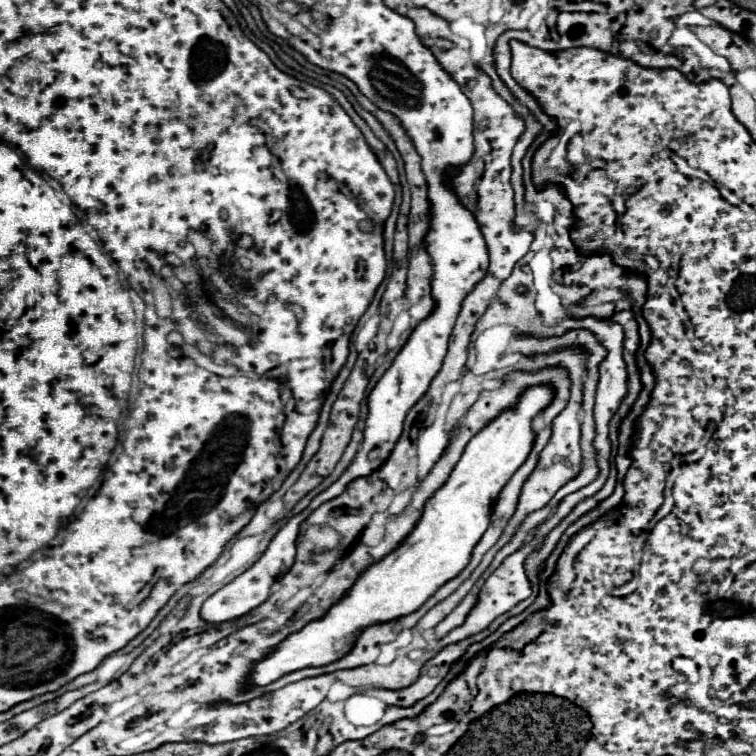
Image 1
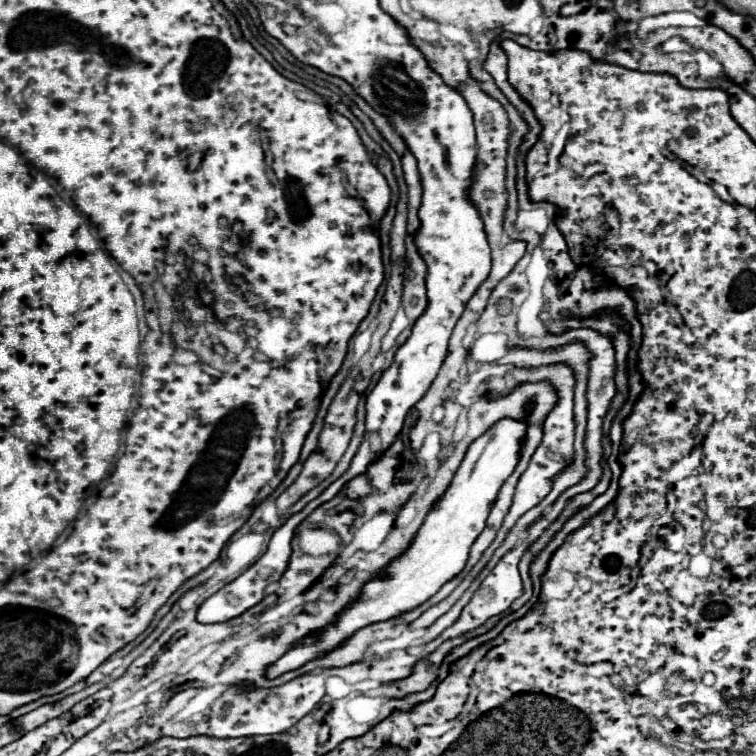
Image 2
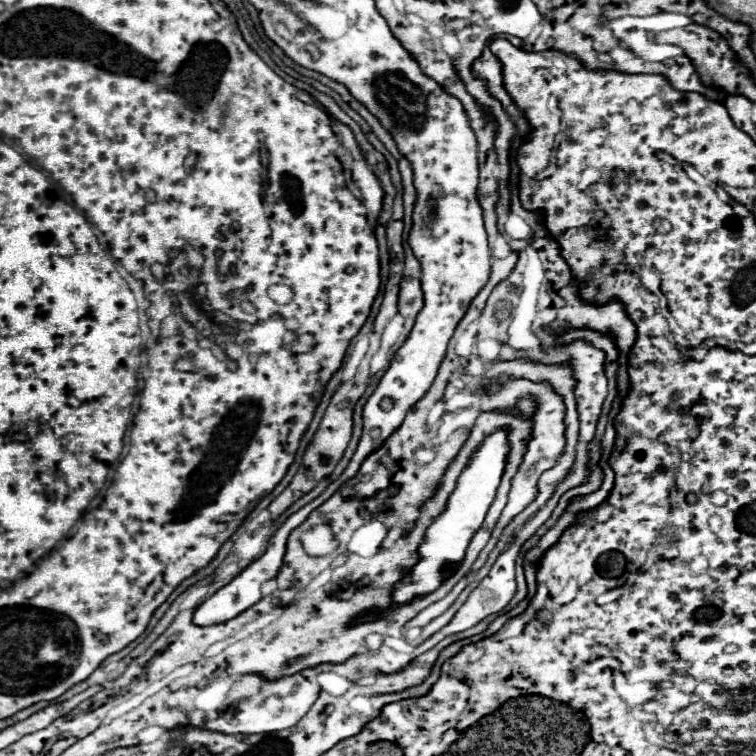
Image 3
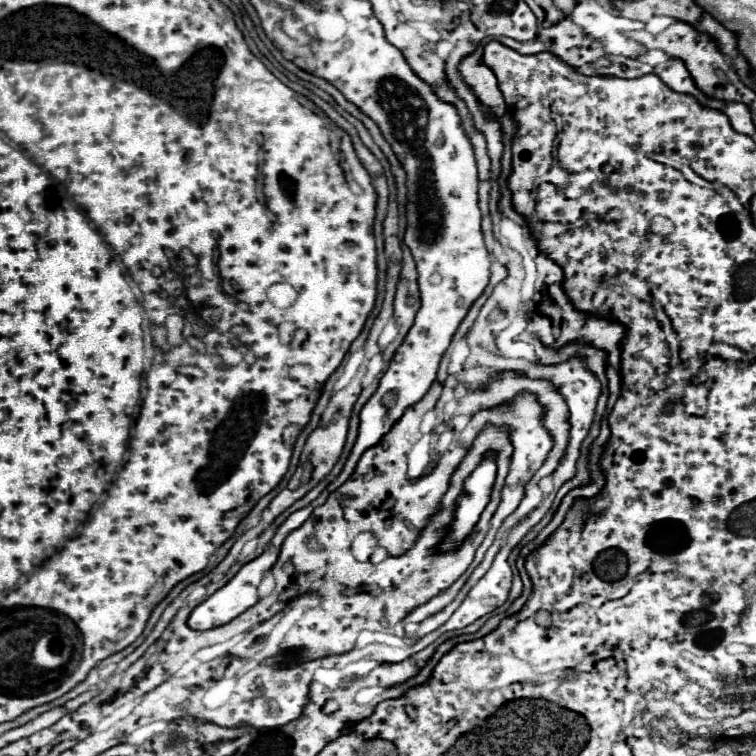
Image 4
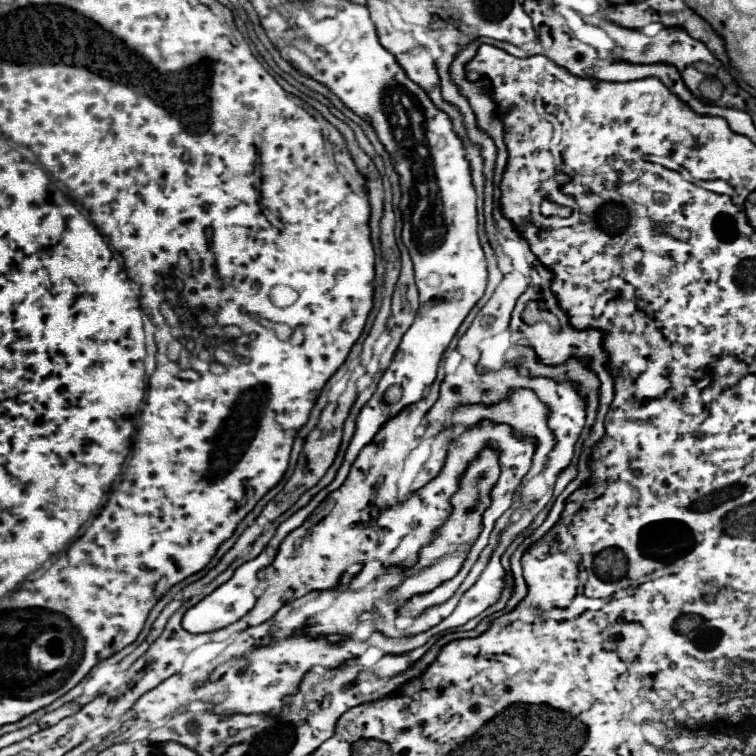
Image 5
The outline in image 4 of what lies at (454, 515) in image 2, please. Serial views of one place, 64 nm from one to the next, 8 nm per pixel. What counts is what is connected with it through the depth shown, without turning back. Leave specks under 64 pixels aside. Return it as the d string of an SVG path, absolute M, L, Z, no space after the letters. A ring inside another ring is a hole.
M488 456L464 482L464 496L458 498L458 510L456 518L452 522L452 530L442 542L442 550L452 550L458 548L468 532L474 528L476 520L480 518L480 512L488 504L490 490L496 478L496 462Z

